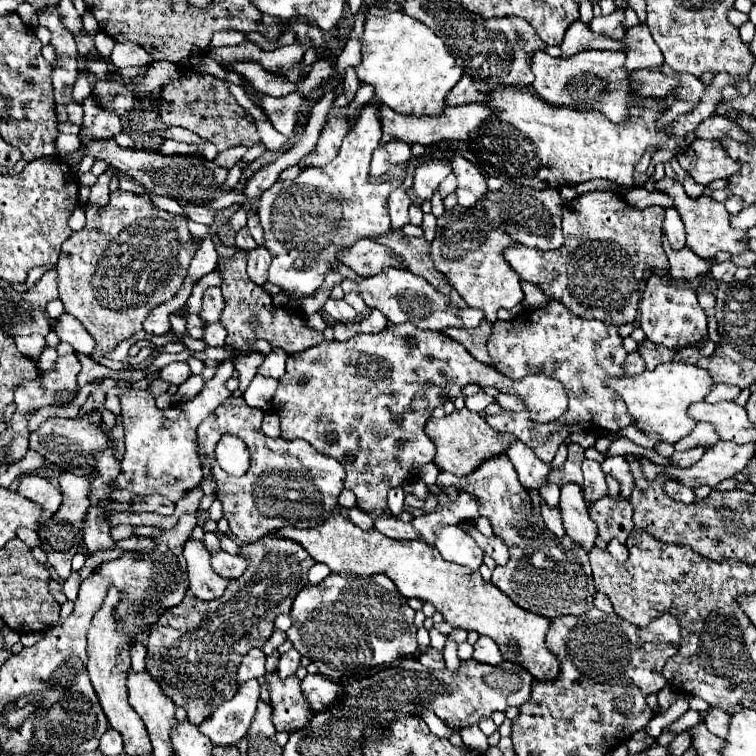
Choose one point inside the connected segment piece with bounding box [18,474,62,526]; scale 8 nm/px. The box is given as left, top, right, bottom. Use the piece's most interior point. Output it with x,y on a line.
40,490

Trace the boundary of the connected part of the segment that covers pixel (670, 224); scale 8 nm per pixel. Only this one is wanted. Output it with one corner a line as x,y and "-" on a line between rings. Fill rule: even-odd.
668,208
666,210
666,218
664,218
664,224
662,224
662,232
668,238
668,242
670,242
672,248
684,248
686,246
684,226
682,226
680,214
674,208

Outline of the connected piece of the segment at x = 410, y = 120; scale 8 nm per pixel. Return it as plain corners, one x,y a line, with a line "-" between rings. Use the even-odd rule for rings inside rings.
464,104
464,106
446,106
446,110
442,110
440,116
404,116
404,114
396,114
394,110
390,110
388,106
380,106
378,108
382,114
382,142
388,140
402,140
408,144
422,144
422,146
436,146
442,142
460,142
466,140
470,130
476,130
490,114
492,110
486,104

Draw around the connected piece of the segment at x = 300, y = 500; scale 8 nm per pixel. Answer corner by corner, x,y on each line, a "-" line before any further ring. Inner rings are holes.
228,398
222,406
218,406
200,426
198,426
198,452
204,452
210,458
210,468
212,476
216,480
216,496
224,506
224,518
230,522
232,534
242,540
242,542
256,542
258,538
280,530
284,526
290,528
310,528
318,526
322,520
326,520
338,506
338,496
344,490
344,468
338,460
324,456
316,452
306,440
284,440
284,438
268,438
262,434
260,424
262,424
264,412
260,408
252,408
244,402
244,398
-
232,432
240,436
246,446
250,448
250,470
242,476
228,476
216,462
214,458
214,448
216,442
220,440
222,434

